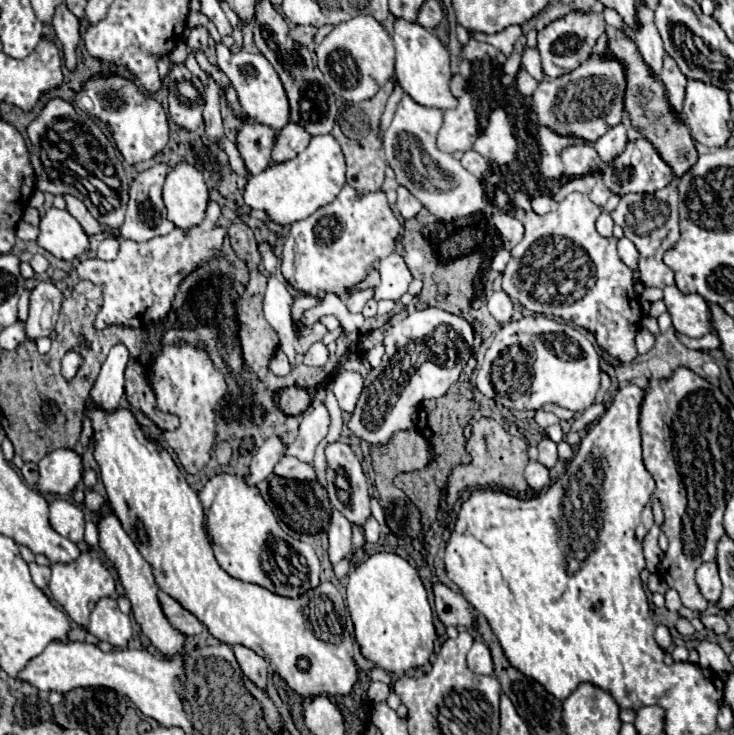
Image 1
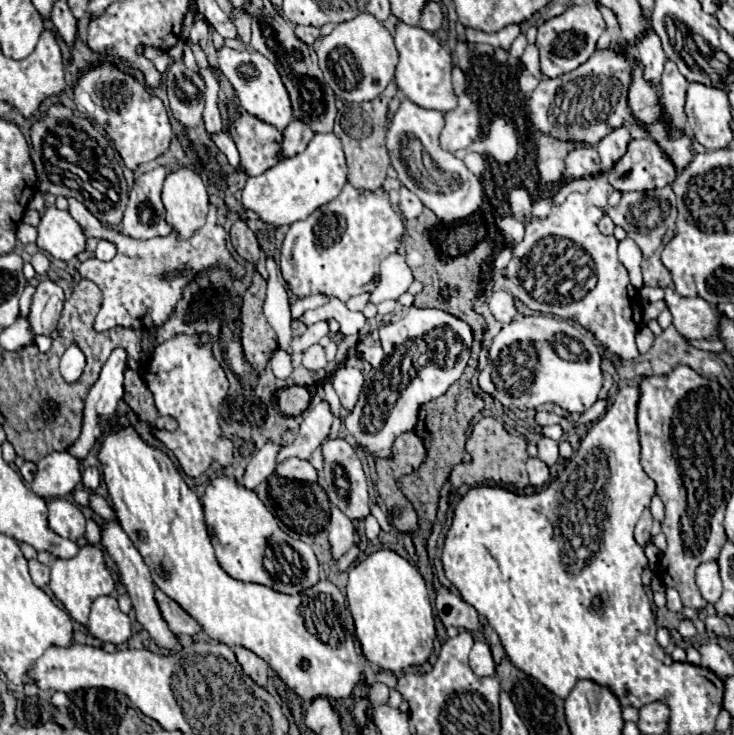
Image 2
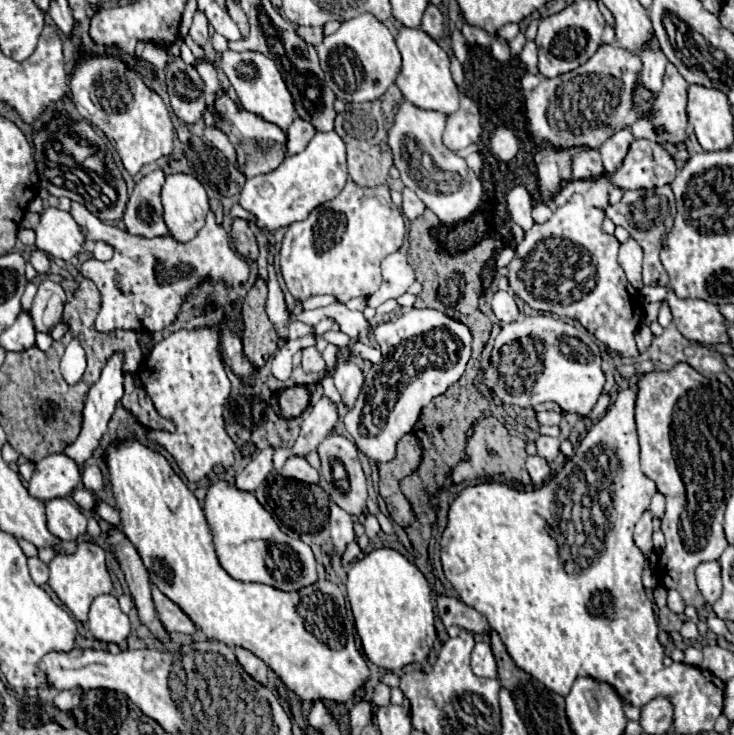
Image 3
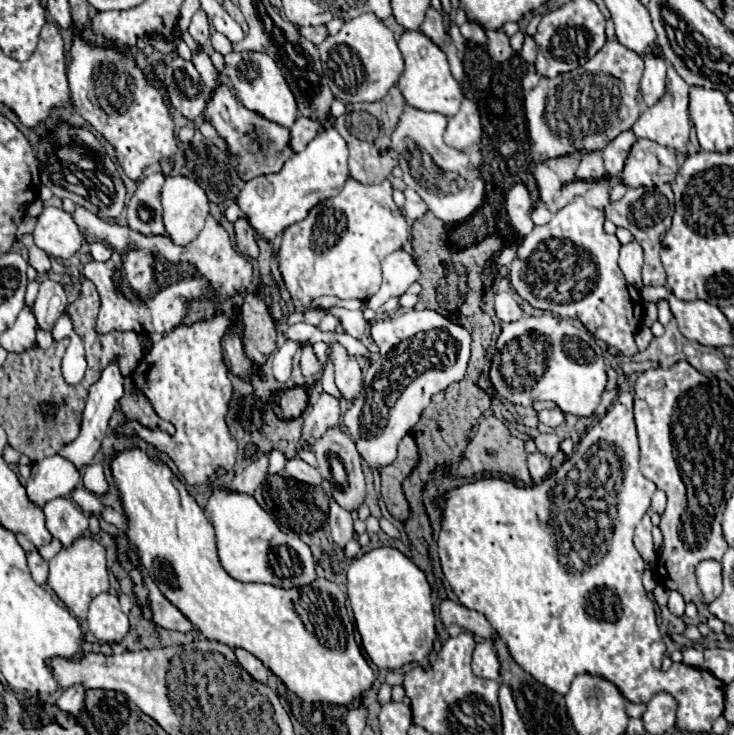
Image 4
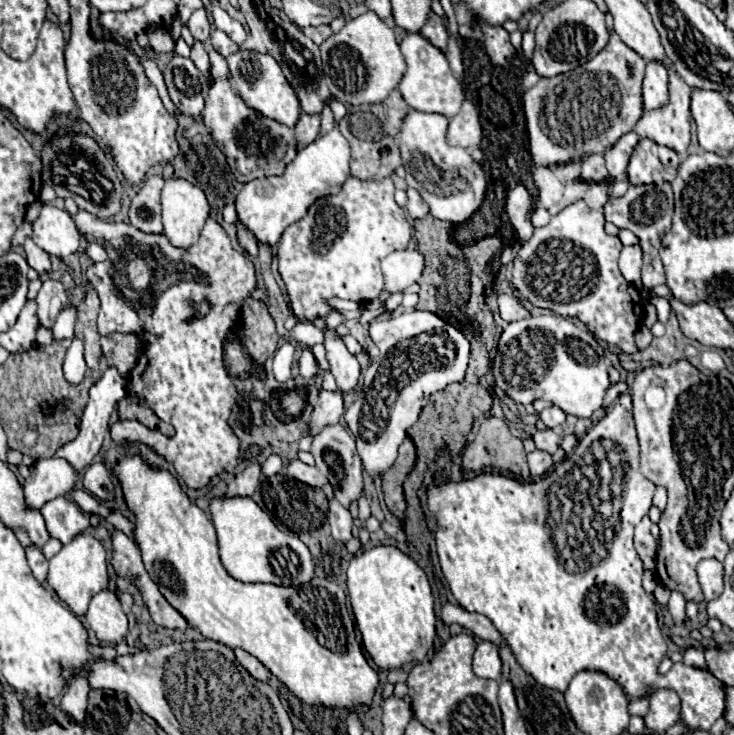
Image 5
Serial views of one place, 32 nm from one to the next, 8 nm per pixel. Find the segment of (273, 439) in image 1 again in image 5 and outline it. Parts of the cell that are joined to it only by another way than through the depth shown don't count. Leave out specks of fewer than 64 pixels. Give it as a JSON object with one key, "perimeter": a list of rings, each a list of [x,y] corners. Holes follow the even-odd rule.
{"perimeter":[[[254,462],[250,466],[244,468],[242,474],[236,474],[236,478],[228,484],[228,490],[226,490],[226,496],[252,496],[256,486],[260,484],[262,480],[262,464],[260,462]]]}

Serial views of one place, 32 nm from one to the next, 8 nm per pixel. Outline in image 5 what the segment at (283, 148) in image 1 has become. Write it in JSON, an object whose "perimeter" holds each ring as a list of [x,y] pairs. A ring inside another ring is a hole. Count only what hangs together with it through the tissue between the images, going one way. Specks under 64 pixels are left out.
{"perimeter":[[[304,114],[300,116],[300,120],[294,126],[298,150],[306,148],[318,136],[318,126],[320,126],[320,116],[304,116]]]}

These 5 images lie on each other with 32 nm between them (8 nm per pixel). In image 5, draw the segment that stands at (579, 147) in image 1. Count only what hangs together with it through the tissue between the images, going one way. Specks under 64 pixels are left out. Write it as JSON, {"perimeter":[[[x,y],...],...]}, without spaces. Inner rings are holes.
{"perimeter":[[[588,154],[582,158],[580,178],[586,182],[604,182],[608,178],[608,170],[604,168],[602,154]]]}

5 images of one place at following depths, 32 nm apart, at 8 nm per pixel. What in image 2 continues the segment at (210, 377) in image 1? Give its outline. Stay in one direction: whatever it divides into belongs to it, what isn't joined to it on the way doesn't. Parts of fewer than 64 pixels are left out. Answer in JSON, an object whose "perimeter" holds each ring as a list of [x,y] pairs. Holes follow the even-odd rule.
{"perimeter":[[[174,336],[172,340],[158,344],[152,360],[142,370],[142,376],[154,394],[160,414],[174,416],[178,430],[172,432],[170,450],[176,454],[182,470],[196,478],[206,472],[212,460],[220,460],[226,454],[226,464],[232,460],[232,442],[222,438],[218,426],[218,406],[228,394],[228,380],[216,358],[212,356],[208,336]]]}

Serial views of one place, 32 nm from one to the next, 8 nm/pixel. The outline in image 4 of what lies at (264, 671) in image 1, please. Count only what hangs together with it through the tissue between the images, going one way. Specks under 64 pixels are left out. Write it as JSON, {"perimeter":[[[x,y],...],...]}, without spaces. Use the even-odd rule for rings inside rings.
{"perimeter":[[[236,648],[234,652],[236,652],[236,658],[238,658],[238,662],[242,664],[242,668],[244,668],[254,680],[258,680],[258,682],[266,682],[268,668],[266,668],[254,654],[250,654],[250,652],[242,650],[242,648]]]}

